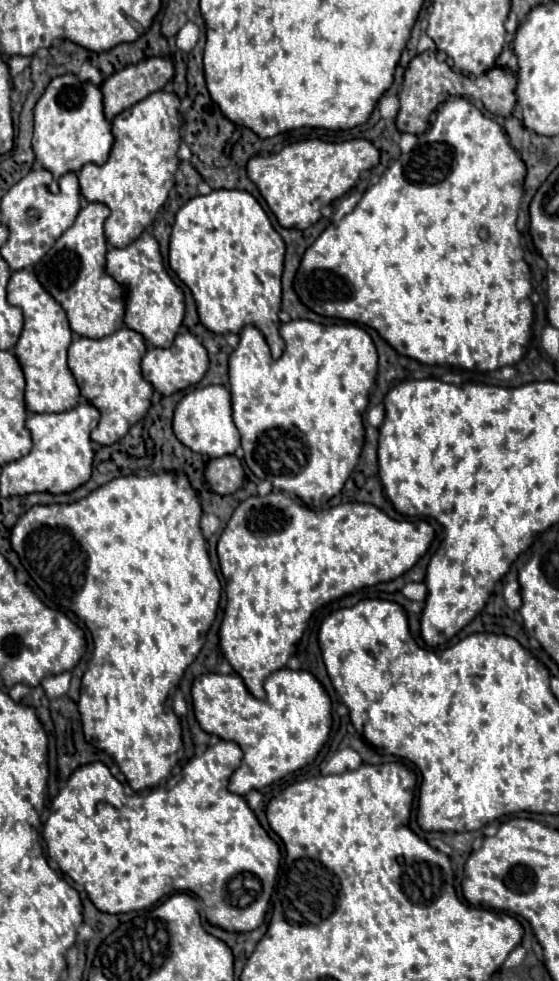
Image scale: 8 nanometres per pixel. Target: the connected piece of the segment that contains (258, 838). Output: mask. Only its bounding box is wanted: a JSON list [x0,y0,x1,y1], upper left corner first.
[44,740,280,932]

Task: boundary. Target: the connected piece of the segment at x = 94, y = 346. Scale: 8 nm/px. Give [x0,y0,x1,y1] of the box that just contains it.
[68,328,154,446]

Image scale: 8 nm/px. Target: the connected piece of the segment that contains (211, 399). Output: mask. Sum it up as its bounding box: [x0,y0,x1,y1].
[174,386,240,458]

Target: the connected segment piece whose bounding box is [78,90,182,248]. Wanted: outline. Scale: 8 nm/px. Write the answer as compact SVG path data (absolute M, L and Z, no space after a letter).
M158 90L112 120L114 148L108 162L102 166L84 166L78 172L82 196L88 202L102 202L112 210L104 224L110 246L124 248L132 244L154 222L166 202L180 164L180 126L180 98L174 92Z

